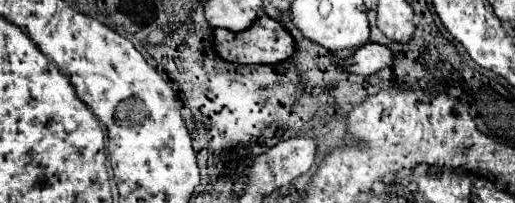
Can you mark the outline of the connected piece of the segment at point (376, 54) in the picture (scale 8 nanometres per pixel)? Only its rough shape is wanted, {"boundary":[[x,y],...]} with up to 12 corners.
{"boundary":[[379,43],[363,45],[345,61],[349,71],[373,75],[393,67],[393,51]]}

